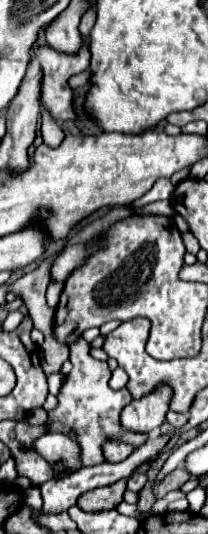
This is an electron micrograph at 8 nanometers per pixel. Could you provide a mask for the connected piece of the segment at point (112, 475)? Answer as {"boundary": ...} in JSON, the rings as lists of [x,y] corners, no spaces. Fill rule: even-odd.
{"boundary":[[[162,434],[162,436],[158,436],[158,438],[154,436],[154,438],[150,438],[146,444],[142,444],[140,448],[136,448],[136,450],[134,450],[126,460],[122,460],[122,462],[116,462],[116,464],[114,464],[114,462],[112,462],[112,464],[102,462],[102,464],[96,464],[96,466],[90,466],[90,468],[80,468],[78,472],[72,472],[72,474],[60,476],[60,478],[52,478],[52,480],[40,484],[40,492],[42,492],[42,500],[44,500],[42,512],[44,512],[44,514],[60,514],[60,512],[66,512],[70,506],[76,504],[76,498],[78,498],[82,492],[88,492],[88,490],[98,488],[98,486],[108,486],[108,484],[112,484],[112,482],[116,482],[116,480],[120,480],[120,478],[128,478],[128,476],[134,472],[134,468],[138,468],[138,466],[140,466],[142,462],[146,462],[146,460],[152,460],[168,440],[170,440],[170,434]]]}

